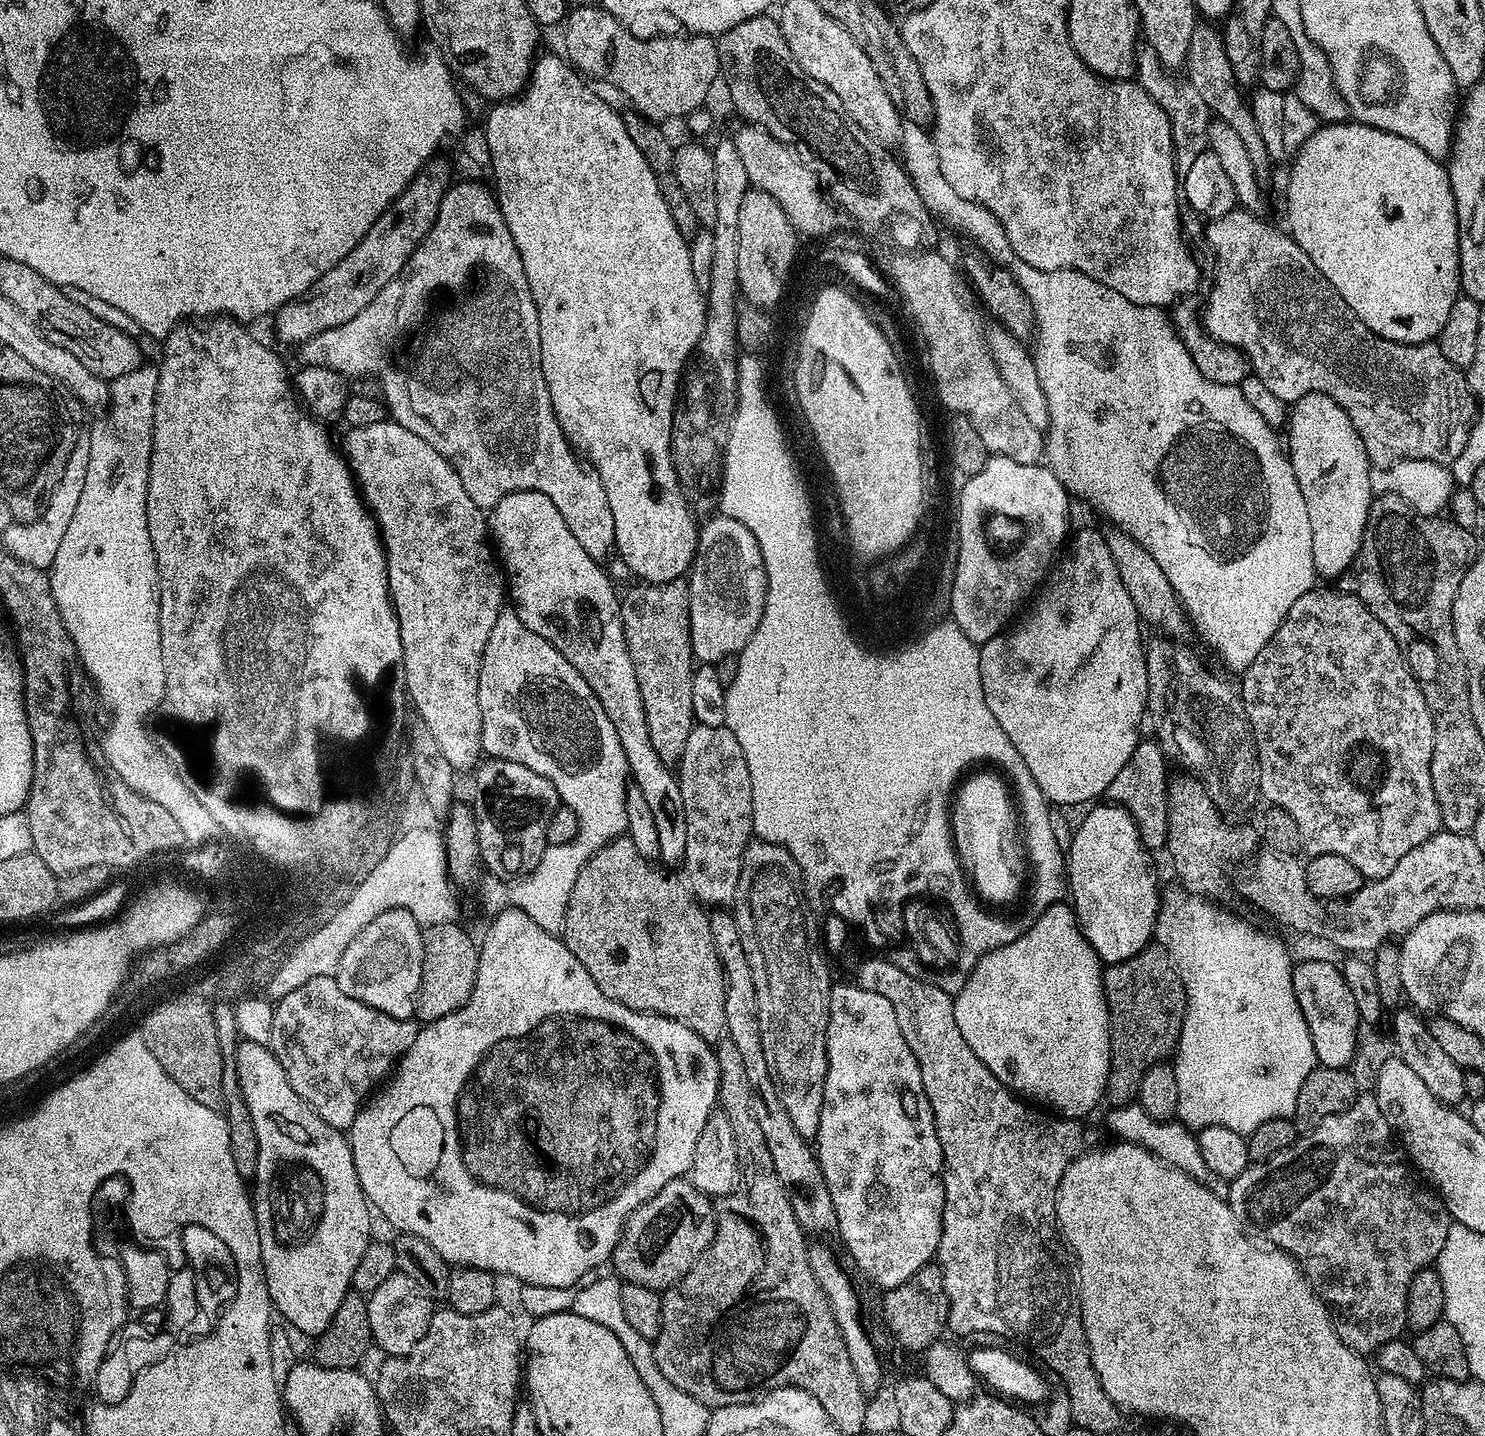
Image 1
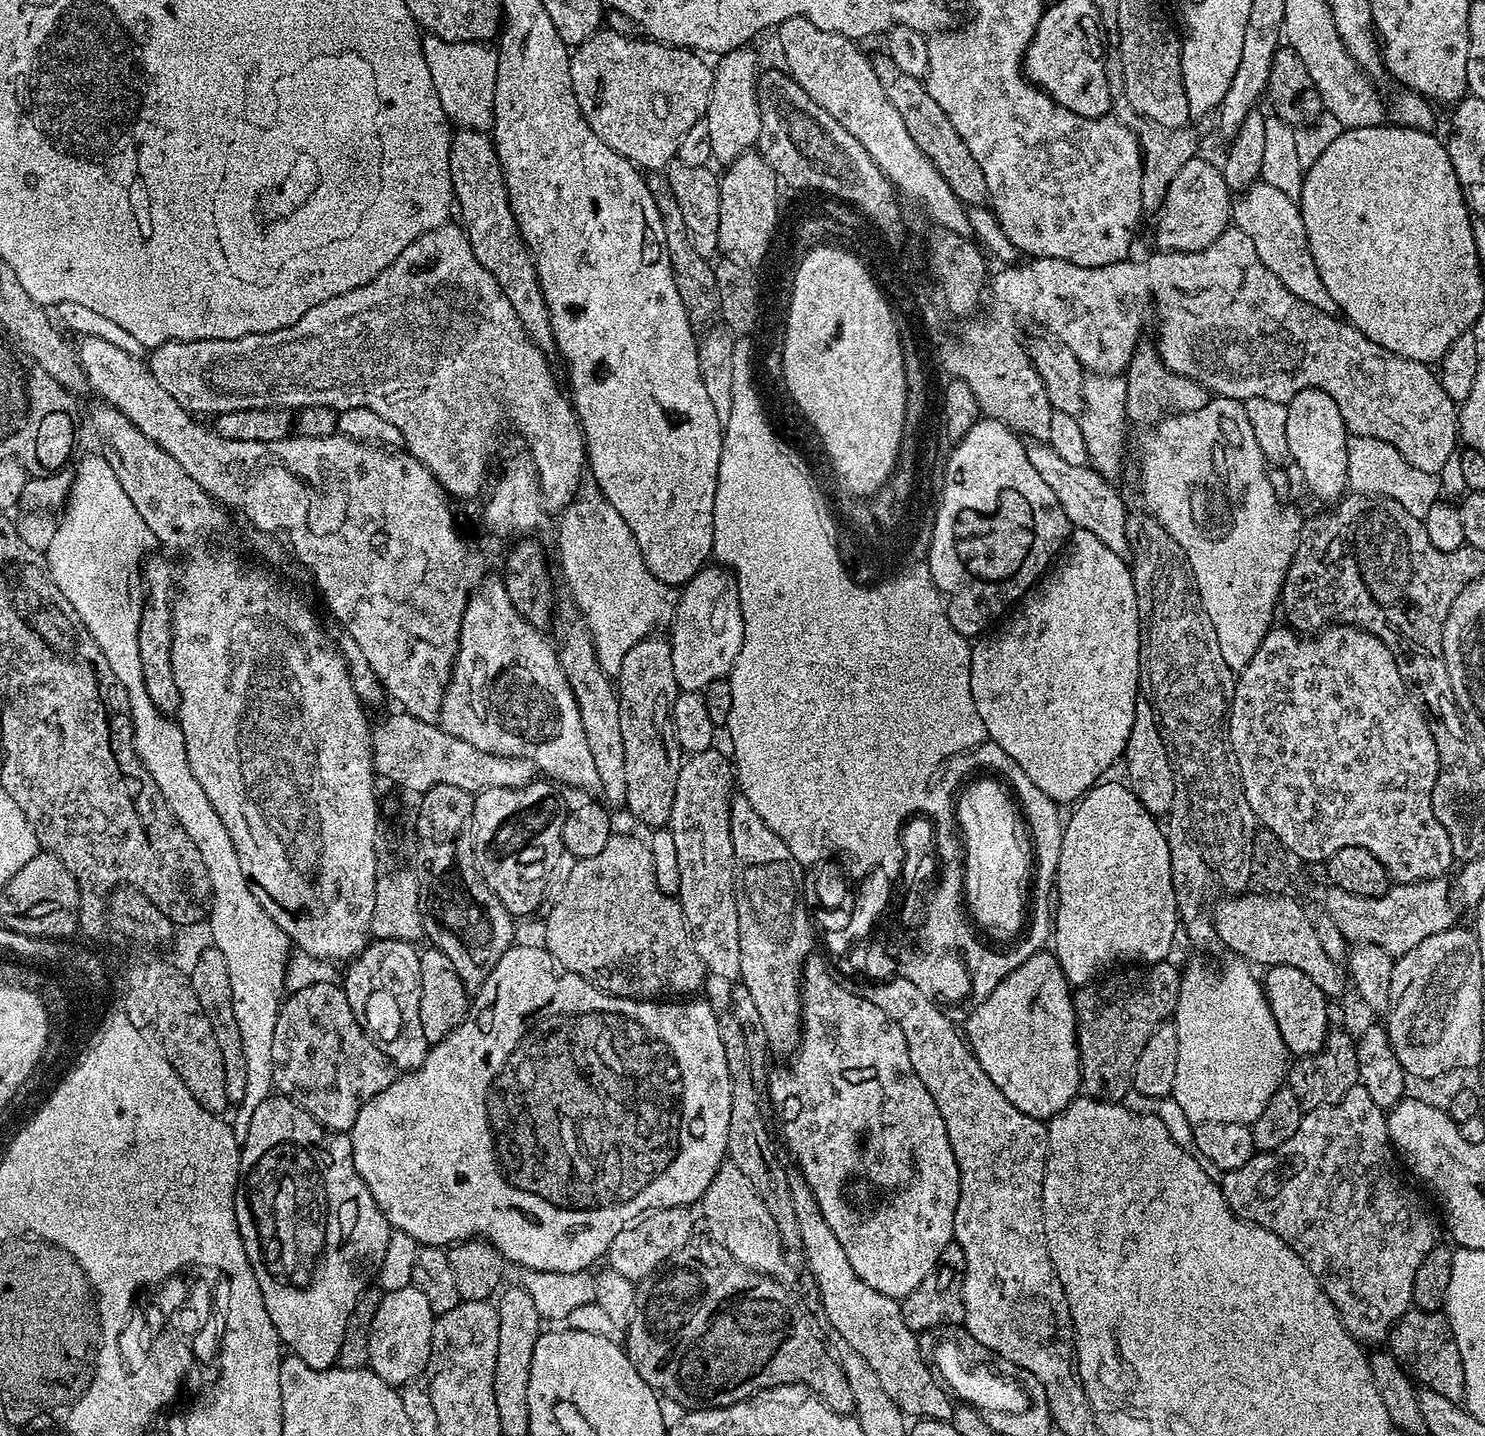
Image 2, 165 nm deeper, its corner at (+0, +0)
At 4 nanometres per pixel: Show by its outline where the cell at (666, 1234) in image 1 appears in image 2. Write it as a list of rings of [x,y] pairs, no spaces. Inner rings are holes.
[[[654,1208],[651,1212],[645,1212],[638,1220],[632,1221],[622,1230],[618,1230],[618,1235],[614,1237],[614,1242],[610,1242],[606,1257],[607,1267],[618,1270],[622,1278],[630,1278],[634,1282],[644,1282],[649,1279],[661,1266],[668,1263],[675,1257],[679,1248],[686,1246],[693,1239],[692,1216],[688,1208]]]

